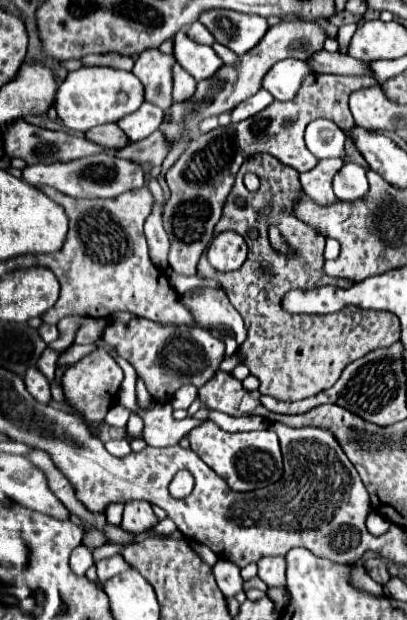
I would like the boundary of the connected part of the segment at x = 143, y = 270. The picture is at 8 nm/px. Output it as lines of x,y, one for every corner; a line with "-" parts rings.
147,186
139,190
129,190
115,198
95,200
77,200
61,194
55,188
41,190
51,200
61,204
71,220
67,240
59,252
43,254
43,258
19,258
19,270
41,266
51,270
61,284
59,300
41,316
43,322
57,324
67,316
105,318
117,310
123,310
157,322
197,326
193,316
179,302
179,294
171,288
167,276
163,276
163,272
151,262
147,254
143,222
153,202

